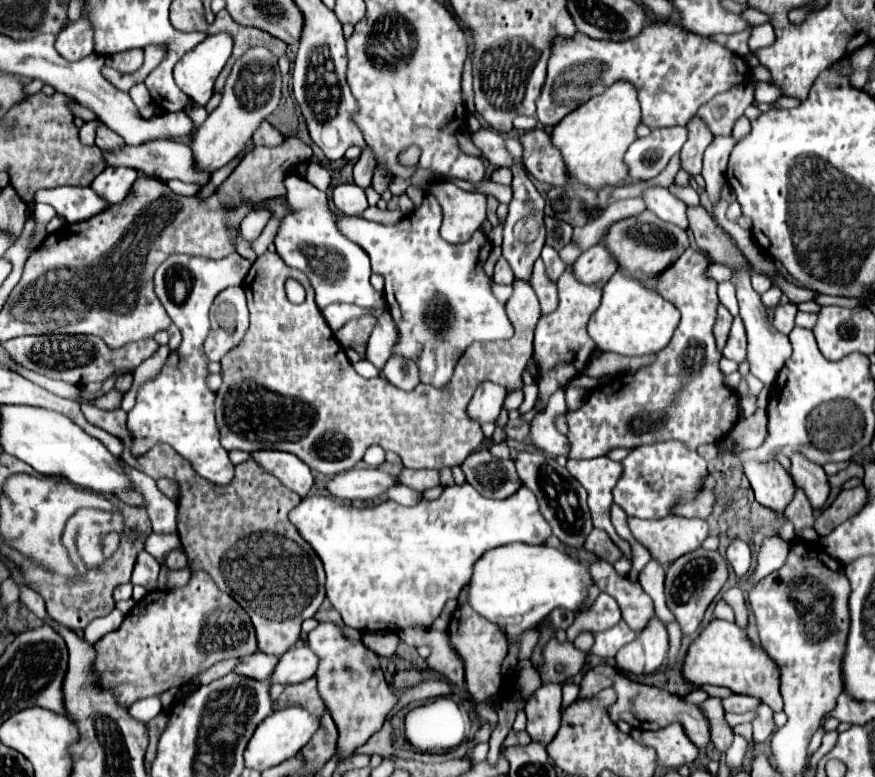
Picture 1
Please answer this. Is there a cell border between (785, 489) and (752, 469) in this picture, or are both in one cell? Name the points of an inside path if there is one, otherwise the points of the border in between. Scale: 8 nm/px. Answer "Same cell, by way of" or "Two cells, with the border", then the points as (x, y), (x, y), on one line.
Same cell, by way of (769, 484)

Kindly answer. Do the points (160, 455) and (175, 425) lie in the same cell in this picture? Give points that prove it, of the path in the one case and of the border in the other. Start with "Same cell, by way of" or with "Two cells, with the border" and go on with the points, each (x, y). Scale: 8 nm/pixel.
Two cells, with the border (133, 455), (142, 456), (150, 451), (155, 444), (165, 443), (168, 444), (168, 447), (173, 447), (185, 460), (189, 461)

